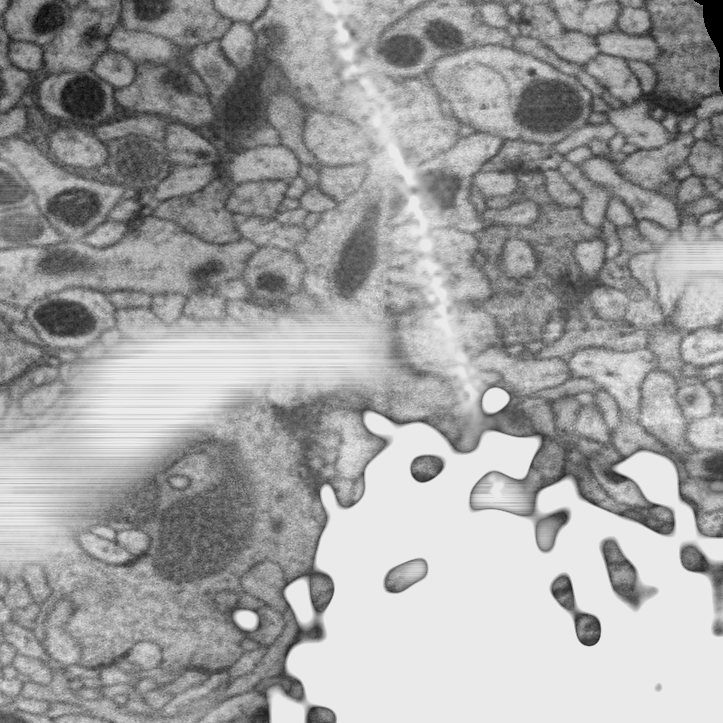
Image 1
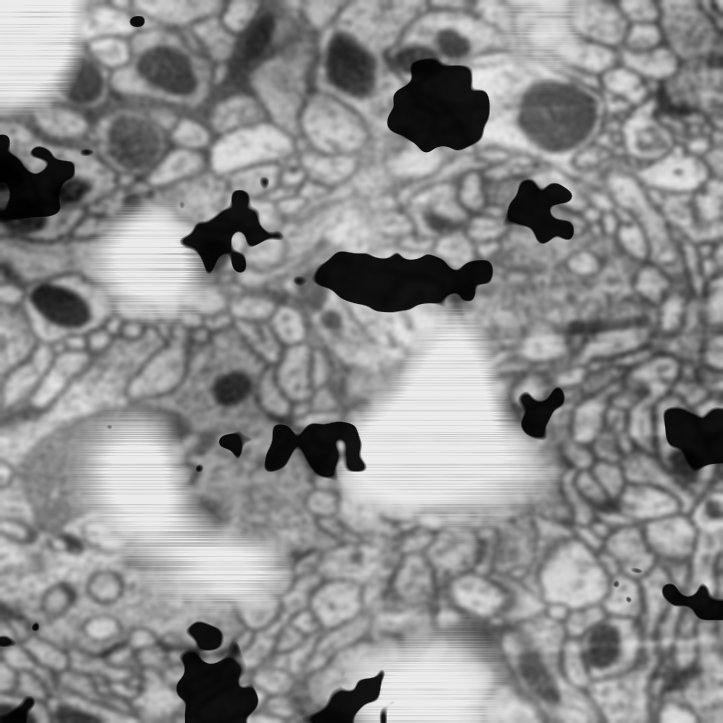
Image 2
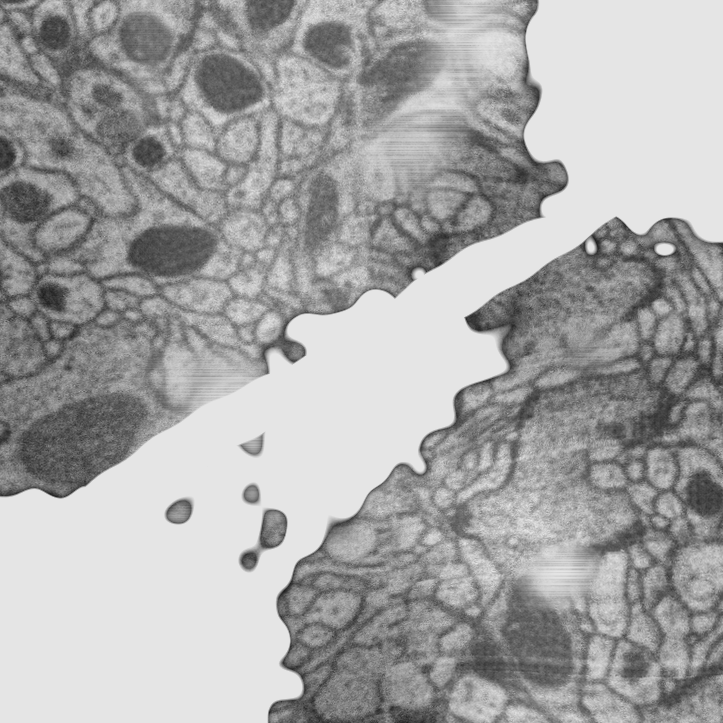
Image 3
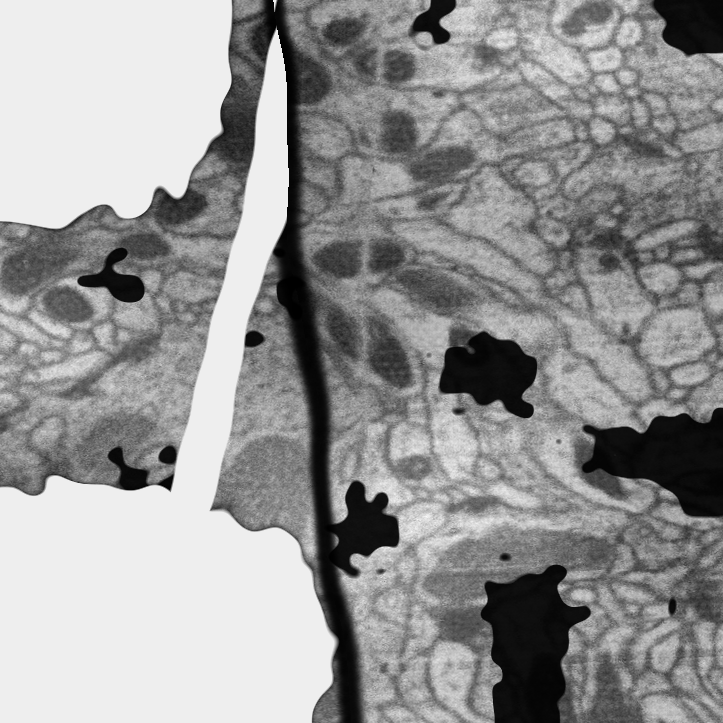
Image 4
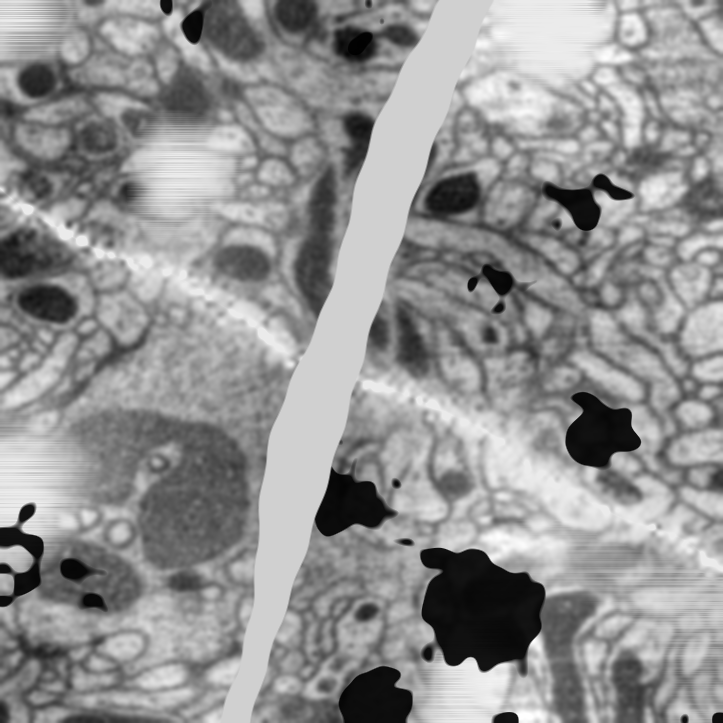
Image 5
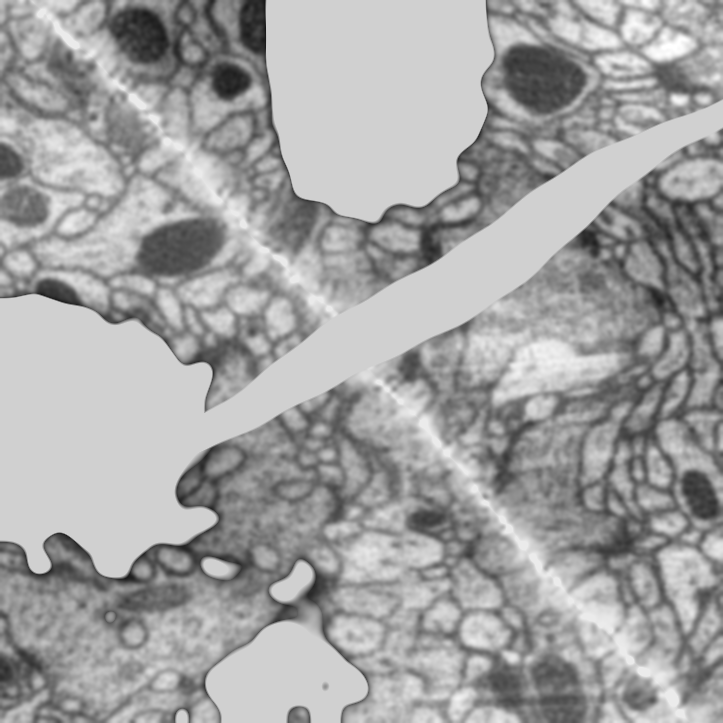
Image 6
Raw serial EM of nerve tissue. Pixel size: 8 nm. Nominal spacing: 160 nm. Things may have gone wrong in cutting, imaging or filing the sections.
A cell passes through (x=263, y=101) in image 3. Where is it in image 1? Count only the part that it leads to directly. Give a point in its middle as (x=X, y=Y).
(x=273, y=163)

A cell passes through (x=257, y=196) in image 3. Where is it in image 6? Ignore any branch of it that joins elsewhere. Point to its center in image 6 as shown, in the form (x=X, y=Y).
(x=264, y=137)

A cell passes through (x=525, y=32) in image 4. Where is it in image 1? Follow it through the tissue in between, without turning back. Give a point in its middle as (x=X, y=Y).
(x=542, y=21)

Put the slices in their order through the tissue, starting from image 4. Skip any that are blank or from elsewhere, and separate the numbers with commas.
4, 5, 1, 2, 6, 3

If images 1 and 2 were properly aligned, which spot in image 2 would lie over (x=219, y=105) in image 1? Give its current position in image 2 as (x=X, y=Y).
(x=216, y=93)

